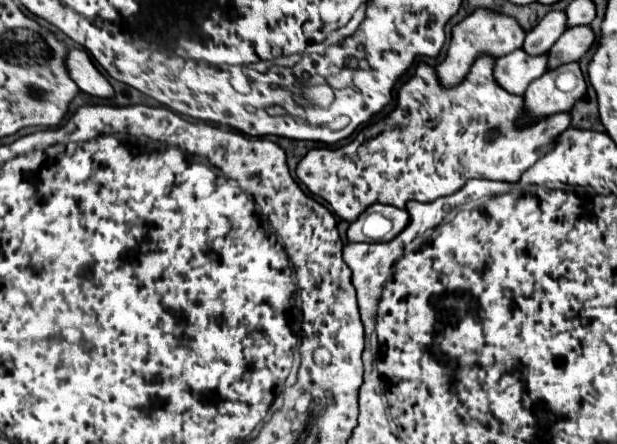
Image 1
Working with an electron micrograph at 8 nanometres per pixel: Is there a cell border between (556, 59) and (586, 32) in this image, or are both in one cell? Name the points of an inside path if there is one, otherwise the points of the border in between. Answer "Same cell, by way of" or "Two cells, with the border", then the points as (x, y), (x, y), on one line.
Same cell, by way of (570, 47)

